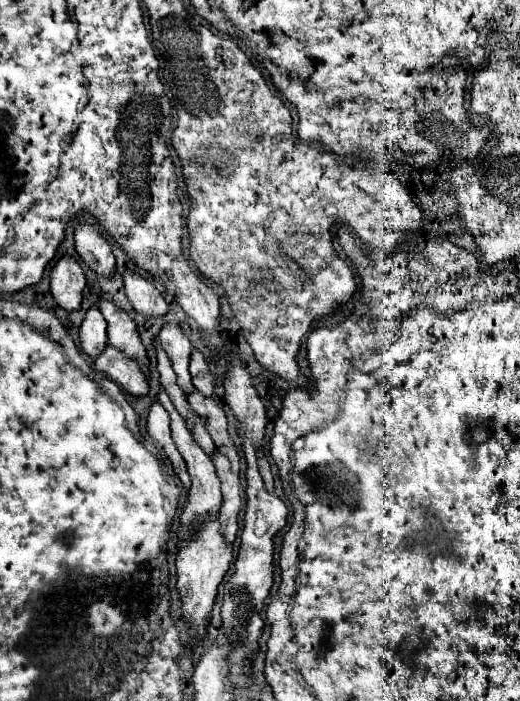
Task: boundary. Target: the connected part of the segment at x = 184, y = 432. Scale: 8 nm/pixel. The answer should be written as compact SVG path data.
M163 388L159 390L157 400L163 404L163 408L165 408L165 410L169 412L169 416L171 416L171 436L173 436L173 442L175 442L177 450L181 452L181 456L185 458L185 462L187 462L187 470L189 470L189 474L191 474L189 500L187 500L187 504L185 504L185 508L183 508L183 514L181 514L181 528L179 528L179 532L177 532L179 538L181 538L181 536L185 534L187 526L189 526L197 516L221 508L221 480L217 478L217 470L215 470L215 466L213 466L213 462L211 462L211 456L205 454L205 452L201 450L201 446L197 446L197 440L193 438L191 430L187 428L185 420L183 420L181 414L175 410L175 406L171 404L171 398L165 394Z

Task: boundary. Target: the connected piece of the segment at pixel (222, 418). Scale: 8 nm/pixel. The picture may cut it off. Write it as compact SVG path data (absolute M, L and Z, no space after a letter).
M193 390L189 396L187 396L191 408L201 416L205 418L207 422L207 430L215 442L215 446L219 446L231 460L231 468L233 472L239 472L239 456L237 456L237 448L227 432L227 414L225 410L219 406L217 400L209 398L209 396L201 396L199 390Z

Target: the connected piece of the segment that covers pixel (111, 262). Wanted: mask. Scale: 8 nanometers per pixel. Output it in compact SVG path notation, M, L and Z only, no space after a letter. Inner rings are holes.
M87 222L77 224L75 228L75 250L85 260L87 266L91 266L101 276L111 276L115 268L115 256L111 252L111 246L107 238Z

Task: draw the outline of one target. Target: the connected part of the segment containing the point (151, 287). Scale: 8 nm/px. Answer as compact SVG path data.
M133 270L123 272L123 284L125 284L125 294L129 302L133 304L135 312L145 314L145 316L163 316L167 314L167 302L163 300L163 294L157 290L157 286L143 278L141 274Z

